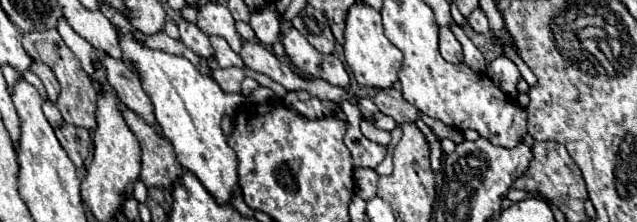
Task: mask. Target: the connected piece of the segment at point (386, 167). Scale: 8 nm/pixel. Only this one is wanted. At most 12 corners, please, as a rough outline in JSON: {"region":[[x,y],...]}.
{"region":[[392,137],[386,147],[384,161],[376,167],[378,175],[392,173],[392,153],[398,137]]}

